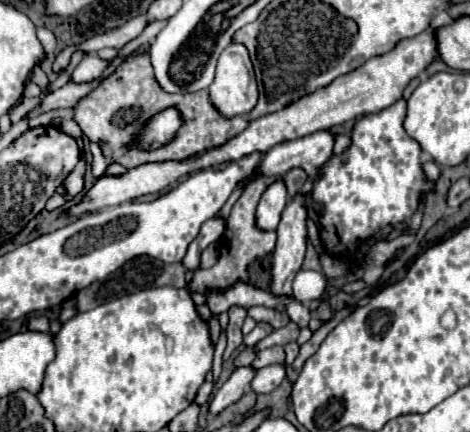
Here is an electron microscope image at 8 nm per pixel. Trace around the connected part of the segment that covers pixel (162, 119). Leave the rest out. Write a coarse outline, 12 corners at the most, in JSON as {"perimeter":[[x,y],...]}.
{"perimeter":[[173,108],[155,114],[139,146],[159,148],[181,126]]}

